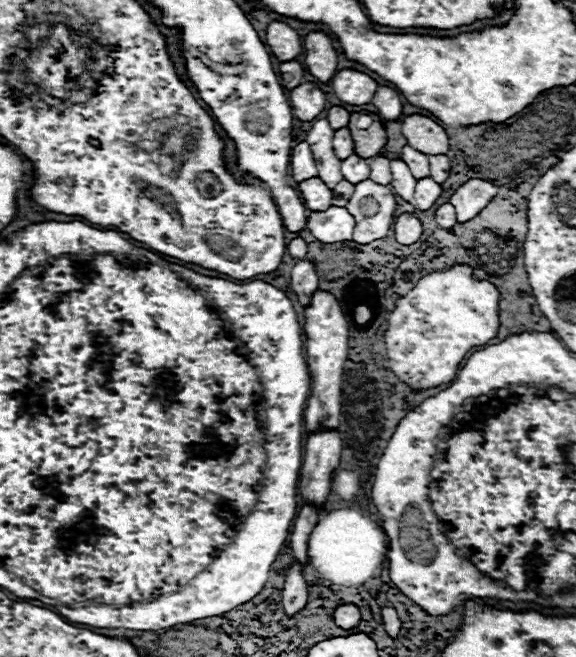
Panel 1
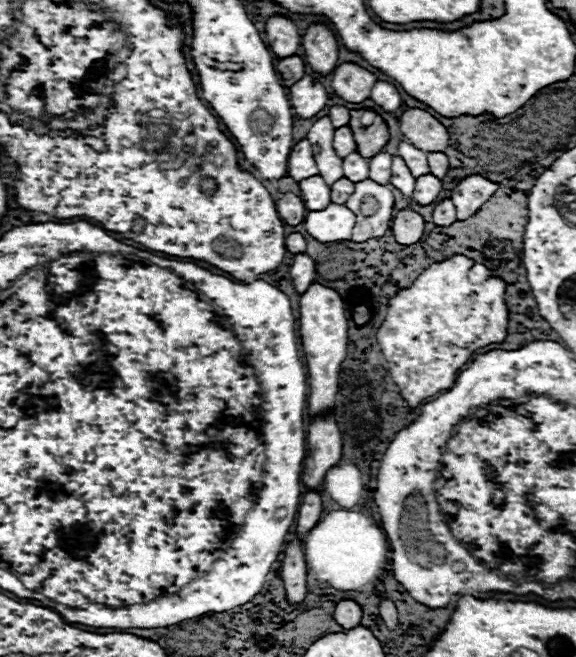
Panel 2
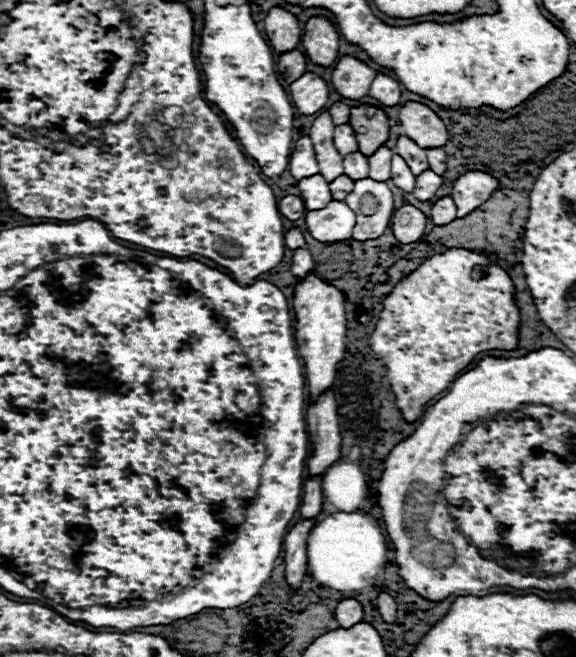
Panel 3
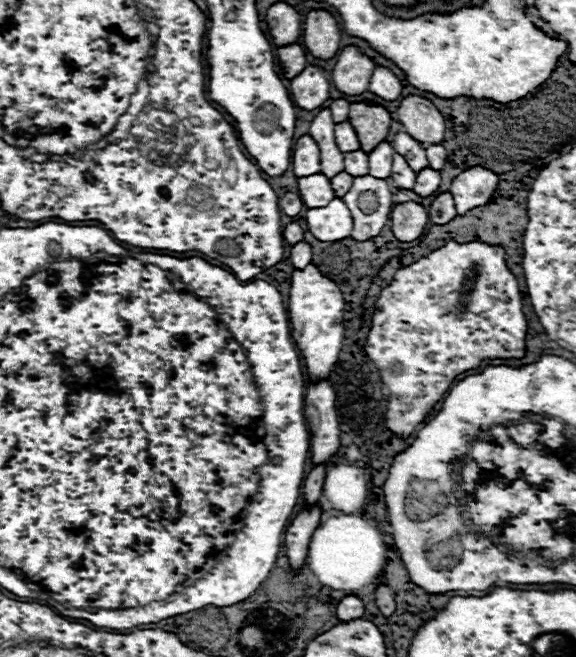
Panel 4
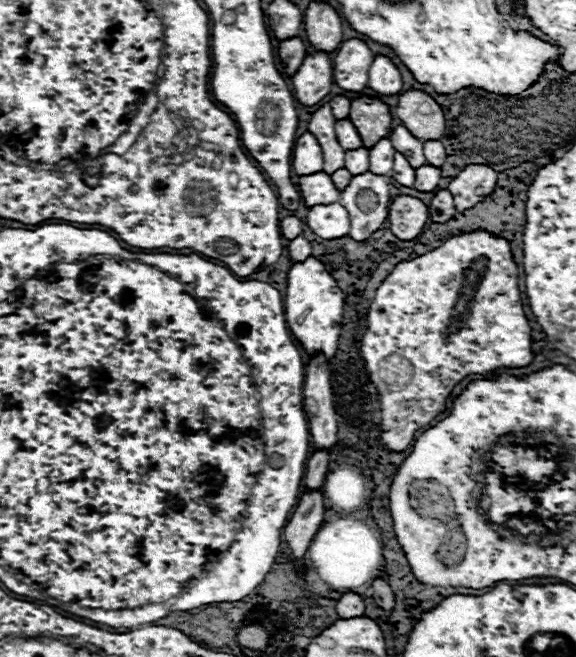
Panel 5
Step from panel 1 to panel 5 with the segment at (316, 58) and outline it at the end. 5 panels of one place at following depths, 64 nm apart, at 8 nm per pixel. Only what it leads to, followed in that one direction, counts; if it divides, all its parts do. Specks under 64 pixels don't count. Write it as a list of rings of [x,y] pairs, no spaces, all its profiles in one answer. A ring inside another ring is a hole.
[[[310,2],[304,14],[304,26],[316,50],[332,52],[342,44],[342,18],[328,2]]]

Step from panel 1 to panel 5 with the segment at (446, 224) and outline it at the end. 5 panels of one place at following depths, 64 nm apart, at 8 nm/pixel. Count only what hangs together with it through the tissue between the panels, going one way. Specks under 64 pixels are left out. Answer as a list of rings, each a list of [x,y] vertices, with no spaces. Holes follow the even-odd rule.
[[[438,190],[436,196],[432,198],[428,210],[430,210],[430,220],[432,222],[450,220],[456,214],[456,208],[454,208],[454,202],[452,202],[452,194],[448,190]]]

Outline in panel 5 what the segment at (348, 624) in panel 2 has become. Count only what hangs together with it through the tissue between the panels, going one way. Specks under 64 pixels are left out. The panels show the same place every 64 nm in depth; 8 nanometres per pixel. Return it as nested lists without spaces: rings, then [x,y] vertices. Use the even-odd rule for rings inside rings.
[[[346,592],[346,594],[342,594],[342,598],[340,598],[338,604],[336,604],[336,612],[338,612],[340,618],[360,616],[360,614],[364,614],[364,608],[366,608],[364,598],[362,598],[360,594],[356,594],[356,592]]]

